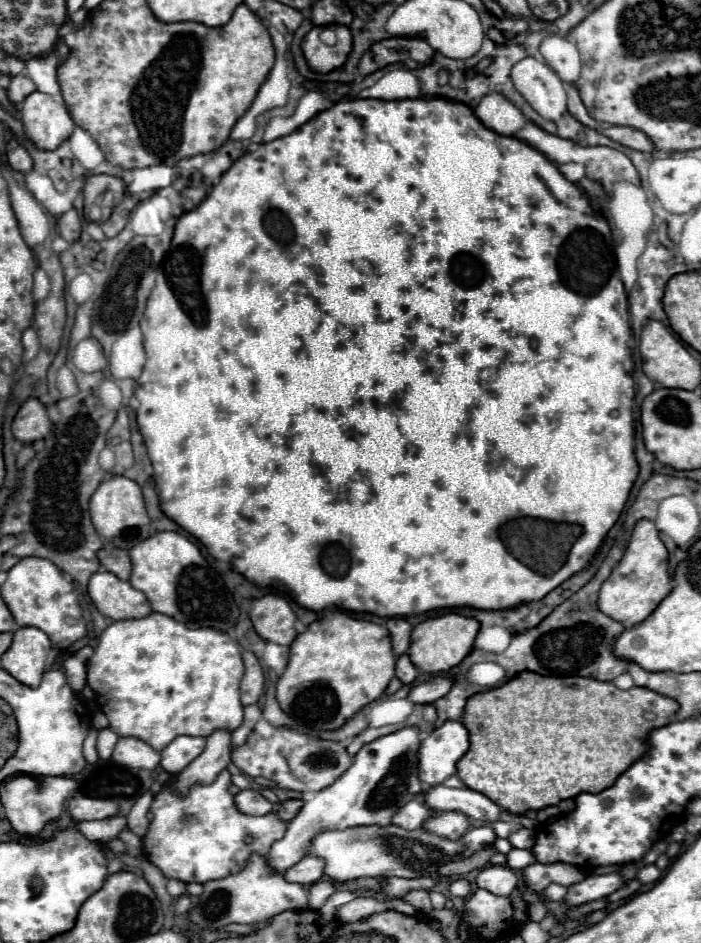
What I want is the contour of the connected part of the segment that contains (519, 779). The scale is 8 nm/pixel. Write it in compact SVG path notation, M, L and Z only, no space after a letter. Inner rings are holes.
M524 670L504 686L478 692L468 700L462 722L470 732L470 748L458 762L458 774L468 788L490 796L490 800L498 800L506 810L520 814L558 804L580 792L602 792L648 752L648 734L670 724L678 708L674 698L662 696L650 688L634 686L630 690L620 690L612 682L594 678L540 676Z

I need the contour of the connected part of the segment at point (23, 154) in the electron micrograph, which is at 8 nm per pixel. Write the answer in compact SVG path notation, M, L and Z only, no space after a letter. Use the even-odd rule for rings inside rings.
M12 140L8 146L8 162L18 172L26 174L32 170L32 158L30 158L28 150L24 146L20 146L16 140Z

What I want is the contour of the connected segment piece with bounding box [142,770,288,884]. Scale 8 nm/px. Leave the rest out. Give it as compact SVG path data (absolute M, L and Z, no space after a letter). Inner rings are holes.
M222 770L212 784L194 784L186 794L176 792L174 784L176 776L172 776L172 780L154 796L150 808L154 818L142 838L146 858L158 866L166 878L198 884L220 880L250 856L250 848L268 854L270 846L286 834L288 824L278 818L276 808L264 816L248 816L234 808L234 798L228 792L228 770ZM246 836L250 836L252 842L246 842Z

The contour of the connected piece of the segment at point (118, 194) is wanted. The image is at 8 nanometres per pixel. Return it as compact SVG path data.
M94 174L86 178L84 186L84 214L90 216L90 220L96 220L102 216L102 220L108 218L108 212L120 204L126 196L126 184L124 180L108 174Z

